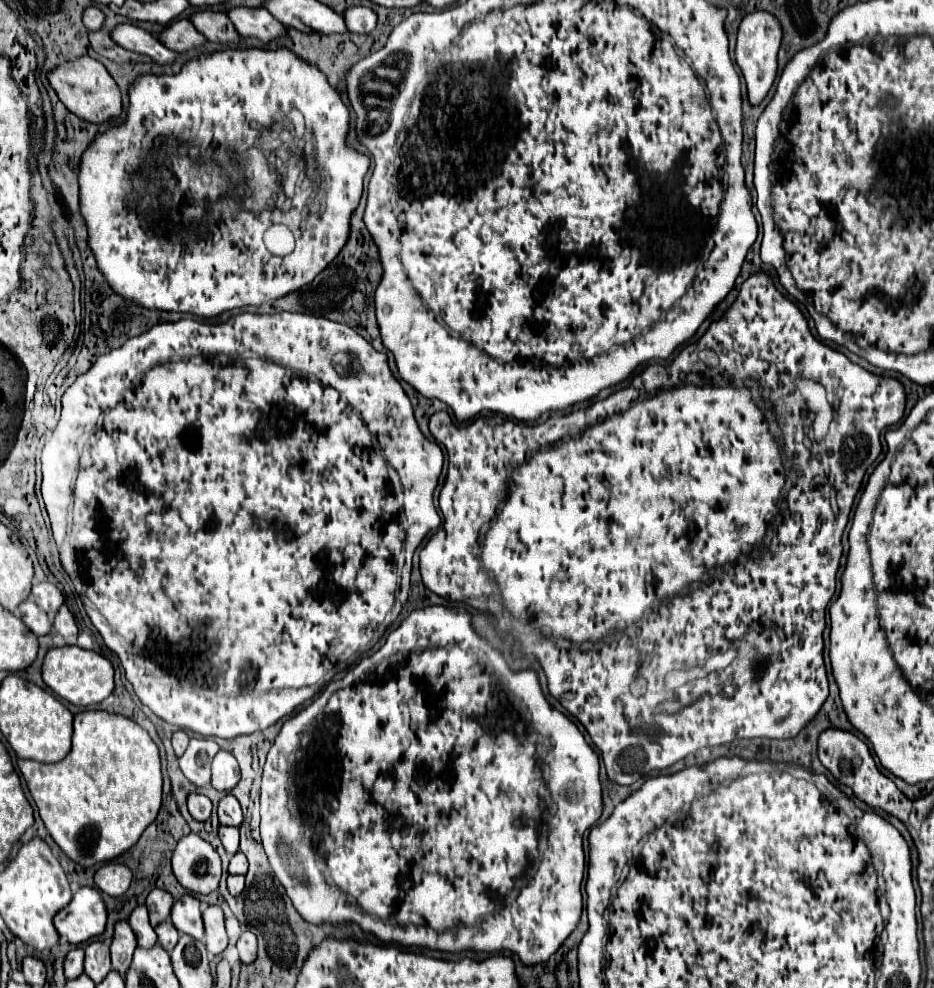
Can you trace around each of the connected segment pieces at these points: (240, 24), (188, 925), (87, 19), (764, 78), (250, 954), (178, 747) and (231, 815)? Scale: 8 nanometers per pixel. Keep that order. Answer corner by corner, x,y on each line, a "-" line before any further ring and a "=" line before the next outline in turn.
232,7
226,11
240,35
254,35
260,41
272,41
284,33
284,25
276,21
266,9
250,7
=
182,895
172,907
172,923
180,933
202,939
204,925
200,915
200,901
192,895
=
86,7
84,9
84,13
82,13
82,21
84,21
84,27
88,29
88,31
96,31
96,29
100,29
100,25
104,23
104,13
100,11
100,9
96,9
96,7
=
756,11
742,19
738,29
738,43
736,43
736,63
746,79
748,97
752,105
758,105
766,97
766,93
770,91
776,79
776,67
778,67
776,55
780,49
780,41
782,41
782,29
780,29
780,23
774,19
774,15
=
246,931
242,933
242,937
236,943
238,951
240,951
240,959
242,963
252,963
256,959
256,935
=
176,731
174,735
172,735
172,747
174,747
174,753
180,757
184,751
186,751
186,747
188,747
188,735
184,733
184,731
=
226,795
220,799
218,803
218,817
220,817
220,825
234,825
238,827
242,823
242,811
240,811
240,803
234,795

